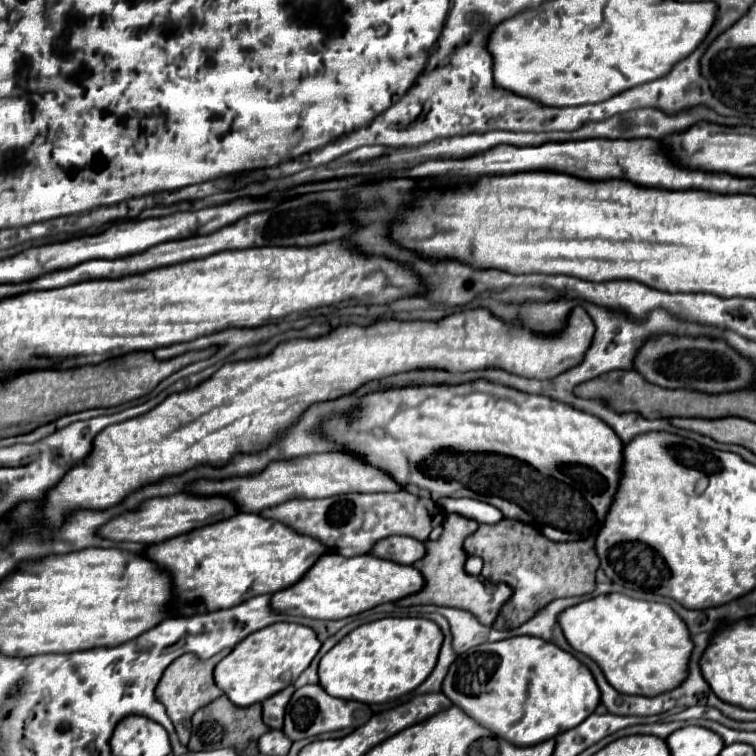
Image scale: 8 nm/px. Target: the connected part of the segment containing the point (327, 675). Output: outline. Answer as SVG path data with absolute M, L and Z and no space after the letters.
M383 618L363 624L335 644L319 662L319 684L335 698L385 704L413 692L437 666L443 634L425 618Z

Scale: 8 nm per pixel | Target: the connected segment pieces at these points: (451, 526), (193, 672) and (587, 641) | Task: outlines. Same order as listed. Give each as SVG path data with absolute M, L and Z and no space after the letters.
M449 514L443 522L443 534L437 542L427 540L425 542L425 558L421 562L413 564L425 578L425 586L413 596L405 596L401 600L401 606L417 606L417 604L435 604L435 606L449 606L449 608L461 608L469 610L481 624L491 626L499 614L501 604L511 596L511 588L505 584L491 584L483 576L469 576L465 572L465 560L467 554L463 550L463 540L477 530L479 522L459 516L459 514Z
M223 650L221 654L215 654L213 658L209 660L199 660L197 656L193 654L183 654L179 656L175 662L169 664L169 668L163 672L161 676L161 682L157 684L155 688L155 694L157 694L157 700L167 708L167 714L177 730L177 736L181 740L181 744L185 746L191 738L191 716L201 708L201 706L207 706L209 702L217 700L223 692L215 686L213 682L213 668L219 660L223 660L225 656L229 654L229 650Z
M601 594L561 612L559 626L567 642L593 658L609 684L621 694L657 696L673 690L687 674L693 642L685 622L663 602L635 600L625 594Z

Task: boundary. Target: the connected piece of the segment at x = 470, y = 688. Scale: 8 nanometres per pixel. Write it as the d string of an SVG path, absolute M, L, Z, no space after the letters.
M513 636L461 654L443 680L443 692L481 726L515 746L555 738L599 706L599 688L589 668L559 646L533 636Z

